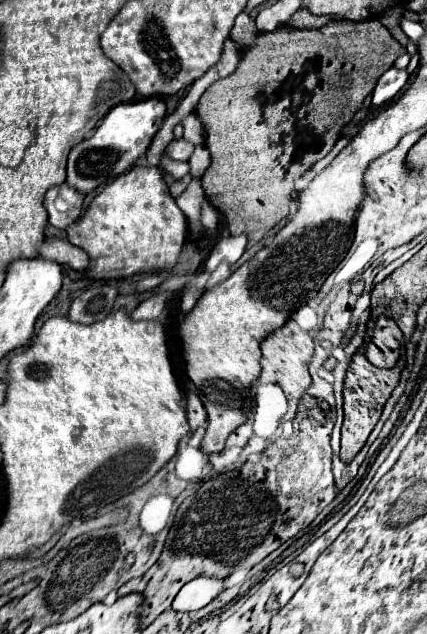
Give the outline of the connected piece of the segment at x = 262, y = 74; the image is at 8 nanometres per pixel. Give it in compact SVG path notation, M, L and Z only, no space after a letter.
M377 19L361 23L329 21L319 29L283 25L271 33L259 33L255 45L243 53L237 71L205 89L195 115L205 127L205 147L211 153L211 165L201 183L209 203L227 217L227 227L233 235L249 235L251 247L289 215L295 179L335 147L341 129L353 119L377 79L391 69L395 59L403 53L405 47L401 47Z

